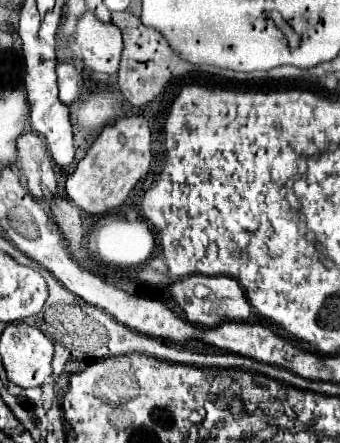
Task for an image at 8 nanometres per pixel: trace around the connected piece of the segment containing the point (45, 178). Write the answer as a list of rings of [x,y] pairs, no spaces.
[[[28,131],[18,139],[18,161],[28,179],[28,189],[36,199],[44,199],[44,191],[56,195],[58,175],[54,173],[52,157],[40,135]]]

